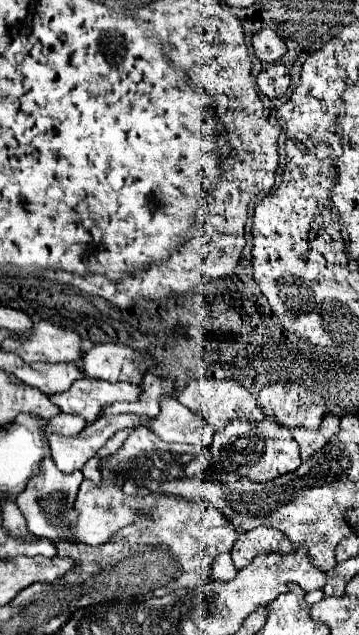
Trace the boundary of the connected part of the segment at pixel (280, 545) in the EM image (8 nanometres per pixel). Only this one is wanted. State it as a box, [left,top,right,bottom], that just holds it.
[230,527,294,569]

